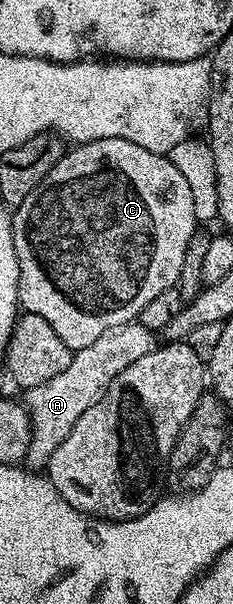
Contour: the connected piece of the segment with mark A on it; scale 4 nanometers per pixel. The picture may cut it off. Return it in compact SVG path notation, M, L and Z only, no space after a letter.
M139 320L127 321L118 327L110 327L99 339L94 339L90 347L75 350L67 367L54 379L46 383L38 383L38 387L23 390L22 400L28 409L32 420L32 434L30 435L30 451L26 458L29 470L40 471L47 466L50 455L58 451L58 446L66 440L66 435L74 431L74 423L106 395L110 383L135 363L142 359L154 347L153 330L140 325Z

